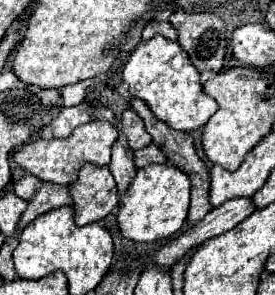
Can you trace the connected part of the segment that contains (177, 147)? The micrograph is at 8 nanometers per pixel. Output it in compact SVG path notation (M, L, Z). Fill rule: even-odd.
M131 97L131 109L145 121L145 129L151 133L153 141L165 149L167 153L167 159L169 163L173 163L175 167L179 167L181 171L185 171L191 179L191 207L189 207L189 217L187 217L187 223L189 227L195 227L209 211L209 171L205 167L205 163L201 161L201 157L197 155L197 149L195 149L195 141L191 137L191 133L185 133L185 131L173 131L173 127L169 127L167 123L161 123L161 119L153 119L153 111L149 111L149 107L145 107L145 103L141 103L141 99L133 99Z

